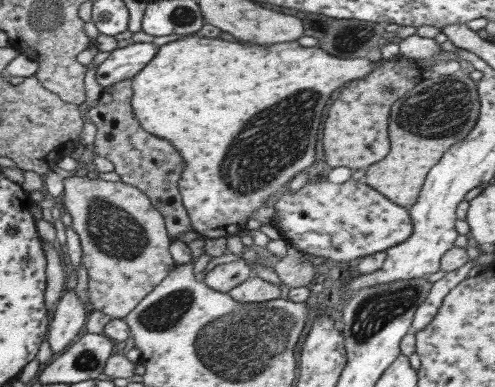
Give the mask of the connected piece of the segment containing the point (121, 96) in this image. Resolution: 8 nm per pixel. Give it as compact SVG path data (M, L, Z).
M122 80L101 89L96 105L87 110L87 115L96 127L93 147L95 153L108 159L114 166L114 173L122 183L136 187L147 197L152 207L160 212L170 242L178 242L180 234L191 230L188 214L182 207L178 181L184 162L169 143L144 131L137 122L130 107L130 82Z

